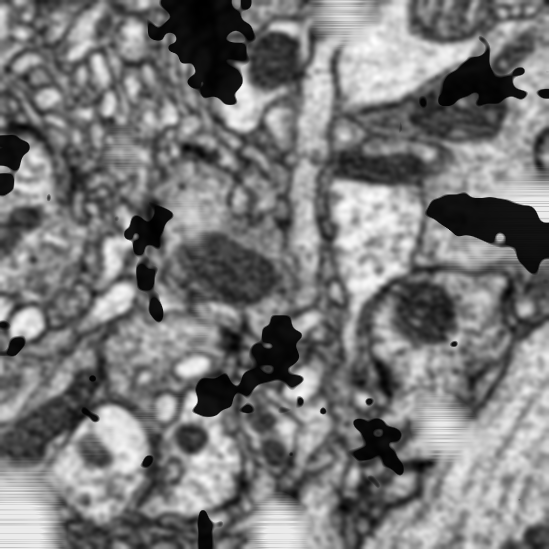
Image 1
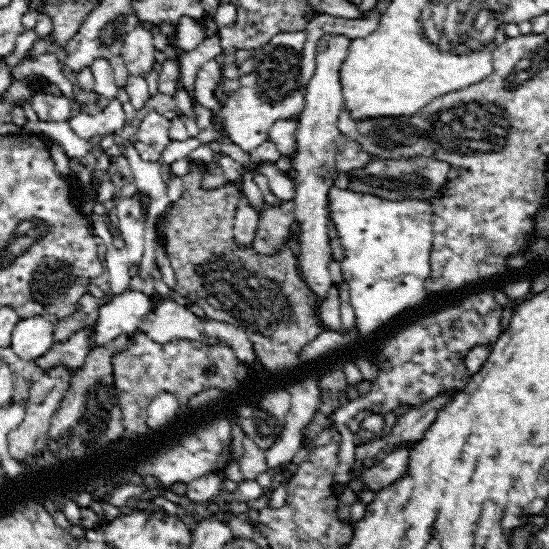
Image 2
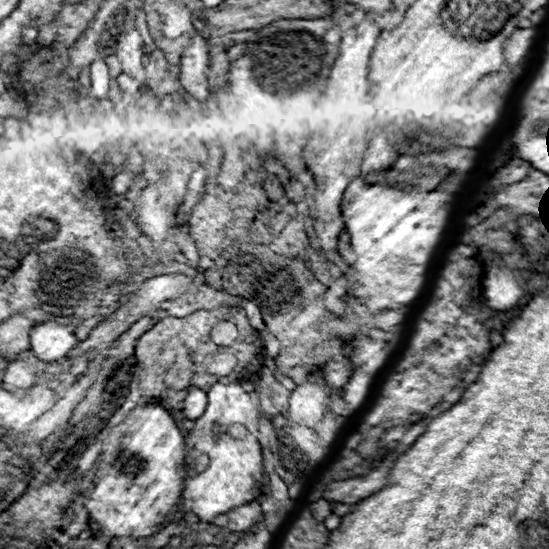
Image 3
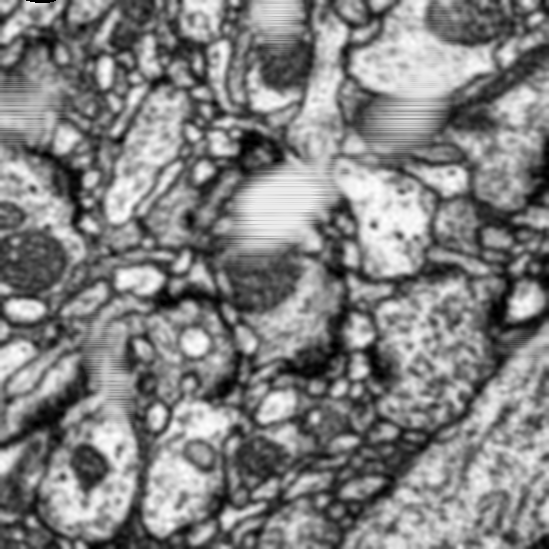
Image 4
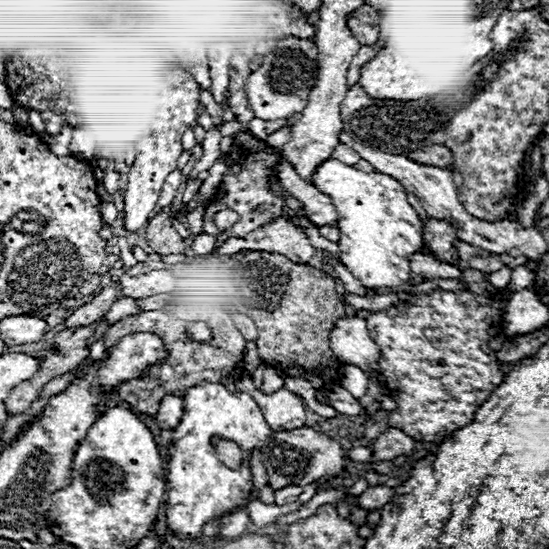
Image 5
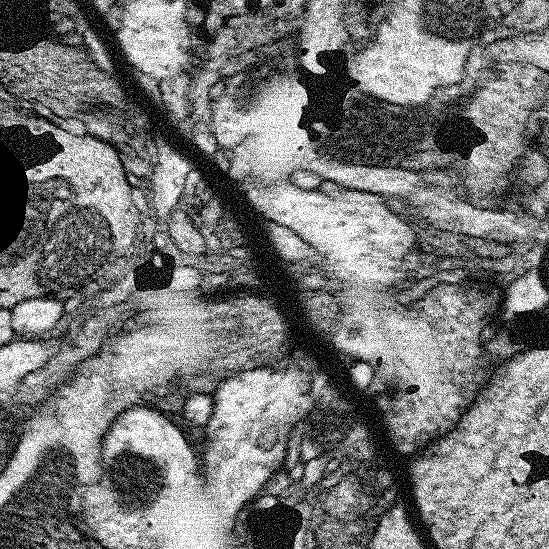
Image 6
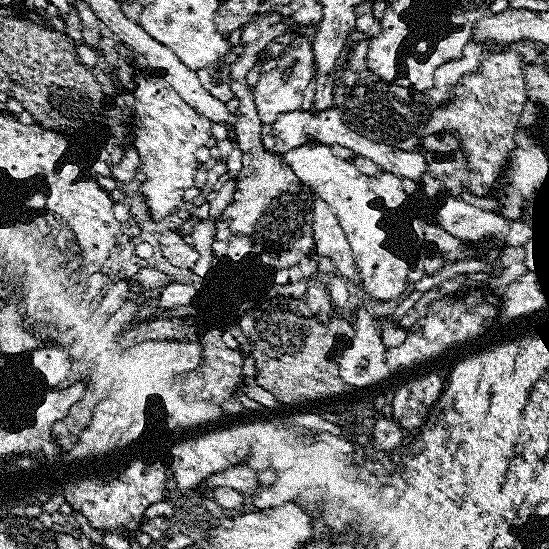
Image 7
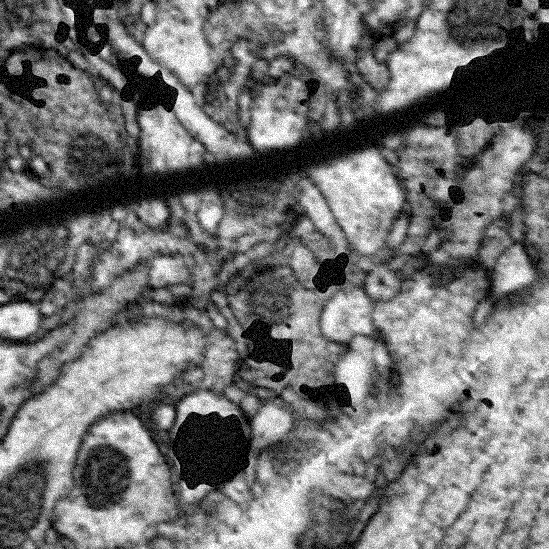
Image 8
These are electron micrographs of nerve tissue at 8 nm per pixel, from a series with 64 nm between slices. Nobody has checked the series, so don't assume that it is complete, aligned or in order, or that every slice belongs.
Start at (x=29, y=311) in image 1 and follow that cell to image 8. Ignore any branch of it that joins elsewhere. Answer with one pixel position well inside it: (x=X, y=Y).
(x=15, y=321)

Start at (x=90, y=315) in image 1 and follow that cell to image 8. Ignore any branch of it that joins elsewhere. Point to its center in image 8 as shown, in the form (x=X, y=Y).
(x=164, y=272)

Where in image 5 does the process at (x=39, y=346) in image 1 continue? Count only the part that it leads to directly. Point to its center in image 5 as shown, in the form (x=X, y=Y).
(x=97, y=308)

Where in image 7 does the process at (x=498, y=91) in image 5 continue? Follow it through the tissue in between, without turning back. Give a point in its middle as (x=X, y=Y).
(x=478, y=103)

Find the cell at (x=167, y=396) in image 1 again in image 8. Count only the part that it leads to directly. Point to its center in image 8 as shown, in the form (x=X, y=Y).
(x=163, y=420)

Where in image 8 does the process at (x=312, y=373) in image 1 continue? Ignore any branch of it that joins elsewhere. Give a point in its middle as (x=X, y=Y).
(x=271, y=425)

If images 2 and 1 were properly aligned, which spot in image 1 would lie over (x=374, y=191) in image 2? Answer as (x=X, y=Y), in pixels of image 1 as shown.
(x=367, y=173)

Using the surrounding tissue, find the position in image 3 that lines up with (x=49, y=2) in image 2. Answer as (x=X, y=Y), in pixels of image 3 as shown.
(x=50, y=12)

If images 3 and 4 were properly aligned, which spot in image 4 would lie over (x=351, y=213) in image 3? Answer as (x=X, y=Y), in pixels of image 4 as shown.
(x=345, y=186)

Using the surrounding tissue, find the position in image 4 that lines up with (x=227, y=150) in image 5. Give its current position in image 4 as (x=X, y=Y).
(x=235, y=142)

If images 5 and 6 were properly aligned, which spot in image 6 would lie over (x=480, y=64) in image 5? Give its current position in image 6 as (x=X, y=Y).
(x=457, y=86)

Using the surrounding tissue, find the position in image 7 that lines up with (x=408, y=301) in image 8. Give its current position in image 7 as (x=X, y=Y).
(x=421, y=340)

